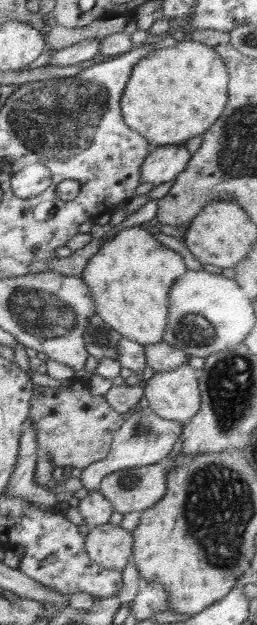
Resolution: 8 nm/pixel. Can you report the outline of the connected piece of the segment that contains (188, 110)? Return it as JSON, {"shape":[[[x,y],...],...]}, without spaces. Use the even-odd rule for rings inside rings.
{"shape":[[[189,38],[140,57],[132,67],[119,99],[125,125],[145,138],[152,147],[174,146],[202,133],[219,117],[227,102],[228,75],[221,58],[209,46]]]}

